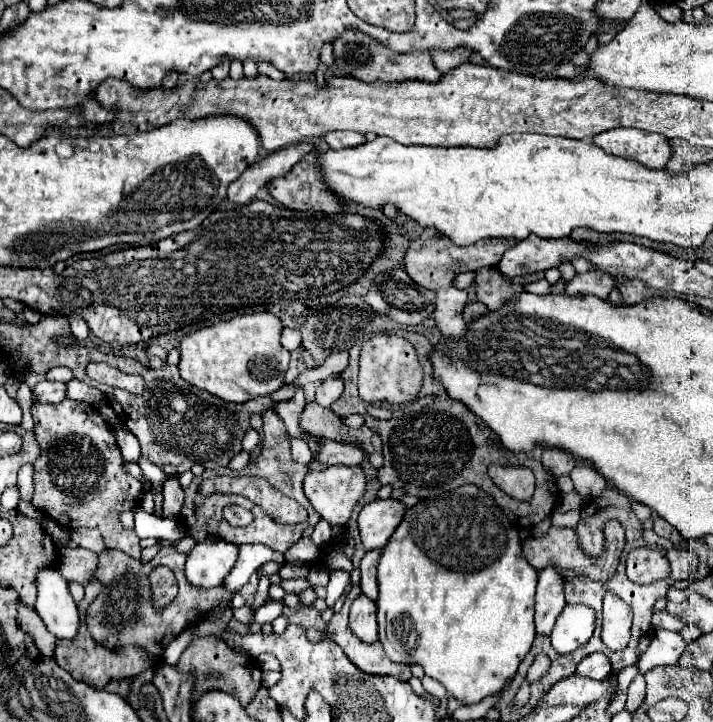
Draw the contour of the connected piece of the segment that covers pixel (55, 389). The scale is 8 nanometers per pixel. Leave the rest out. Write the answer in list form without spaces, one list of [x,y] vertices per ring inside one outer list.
[[[39,382],[35,388],[33,388],[33,404],[57,404],[65,398],[65,384],[63,382]]]

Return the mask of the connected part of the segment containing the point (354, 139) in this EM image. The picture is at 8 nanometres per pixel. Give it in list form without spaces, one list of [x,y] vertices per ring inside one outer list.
[[[337,130],[337,132],[327,132],[323,136],[323,140],[329,144],[329,148],[349,148],[349,146],[359,146],[365,142],[365,136],[359,134],[359,132],[343,132],[343,130]]]

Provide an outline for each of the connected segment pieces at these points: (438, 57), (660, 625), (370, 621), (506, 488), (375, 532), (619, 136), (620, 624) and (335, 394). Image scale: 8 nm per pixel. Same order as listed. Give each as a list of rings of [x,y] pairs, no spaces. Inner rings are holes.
[[[455,48],[455,50],[445,50],[445,52],[433,50],[431,58],[433,58],[433,64],[437,64],[437,70],[449,72],[449,70],[461,66],[463,62],[467,62],[469,60],[469,52],[471,50],[467,50],[467,48]]]
[[[665,610],[653,614],[651,624],[653,624],[653,628],[657,628],[657,630],[677,630],[677,632],[679,632],[679,630],[685,628],[683,622],[679,622],[679,618],[673,618],[673,616],[667,614]]]
[[[361,594],[351,606],[349,628],[365,644],[373,644],[373,642],[379,640],[375,602],[371,598],[367,598],[365,594]]]
[[[491,464],[489,476],[505,494],[515,499],[529,501],[534,494],[535,476],[529,468],[505,468]]]
[[[373,500],[359,512],[357,524],[365,550],[383,548],[403,518],[405,506],[399,500]]]
[[[617,128],[601,132],[593,138],[607,154],[637,160],[647,168],[665,168],[671,146],[669,140],[655,132],[645,132],[639,128]]]
[[[613,592],[605,594],[603,606],[603,630],[601,640],[611,650],[621,650],[629,642],[631,608]]]
[[[331,376],[317,388],[317,404],[329,408],[341,396],[341,392],[343,392],[343,378]]]

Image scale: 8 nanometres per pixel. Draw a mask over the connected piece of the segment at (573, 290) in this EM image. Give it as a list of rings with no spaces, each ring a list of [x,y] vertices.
[[[589,270],[583,274],[575,274],[573,280],[565,284],[567,294],[595,294],[607,300],[609,292],[615,286],[615,278],[603,270]]]

